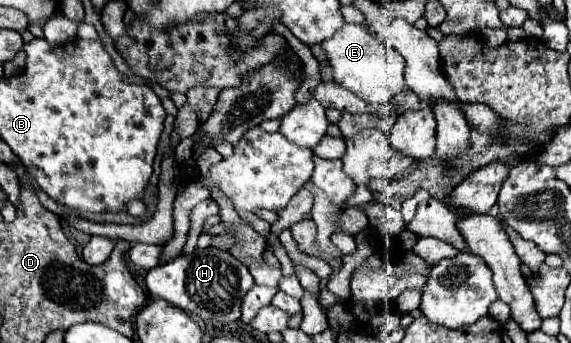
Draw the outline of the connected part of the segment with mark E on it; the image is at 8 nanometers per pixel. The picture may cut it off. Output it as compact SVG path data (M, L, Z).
M344 24L332 38L322 42L322 48L332 66L332 80L370 104L388 104L406 86L402 76L404 58L394 48L388 48L384 40L372 36L366 24Z

